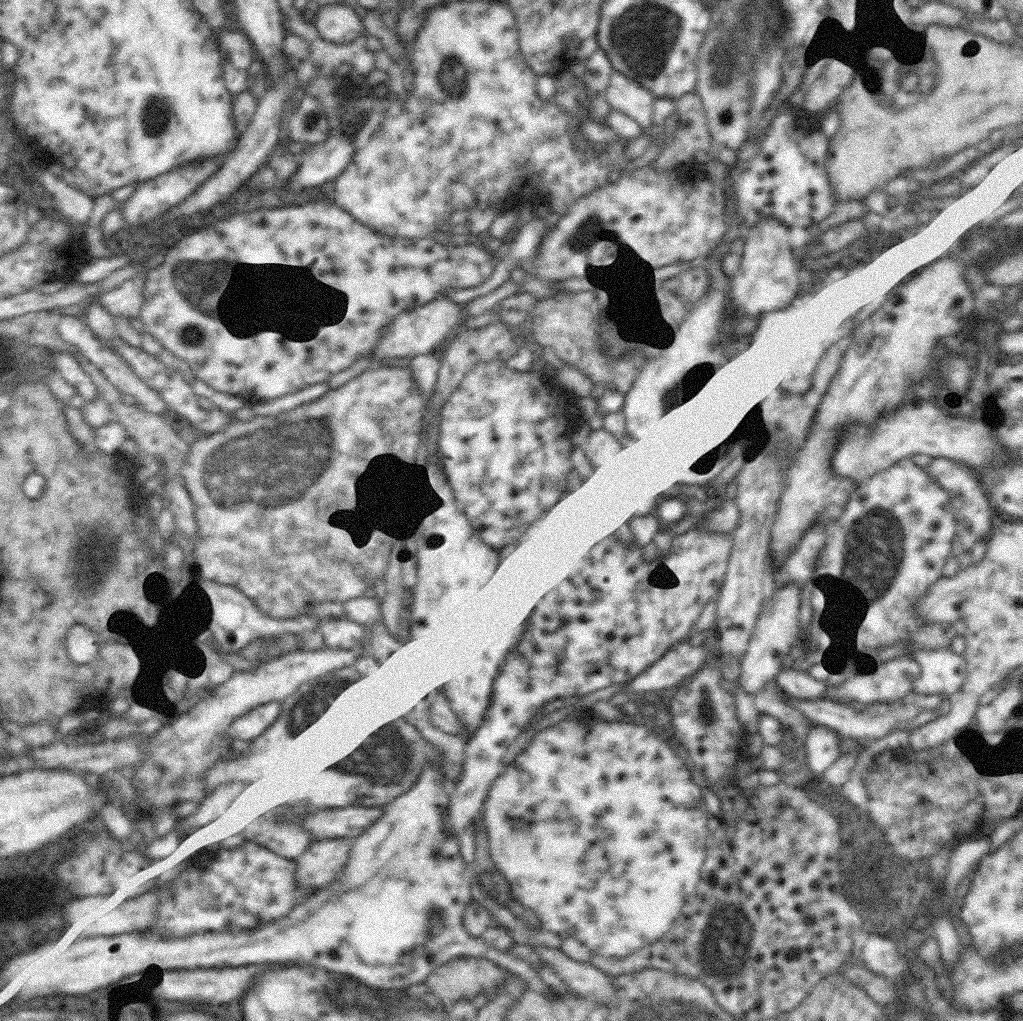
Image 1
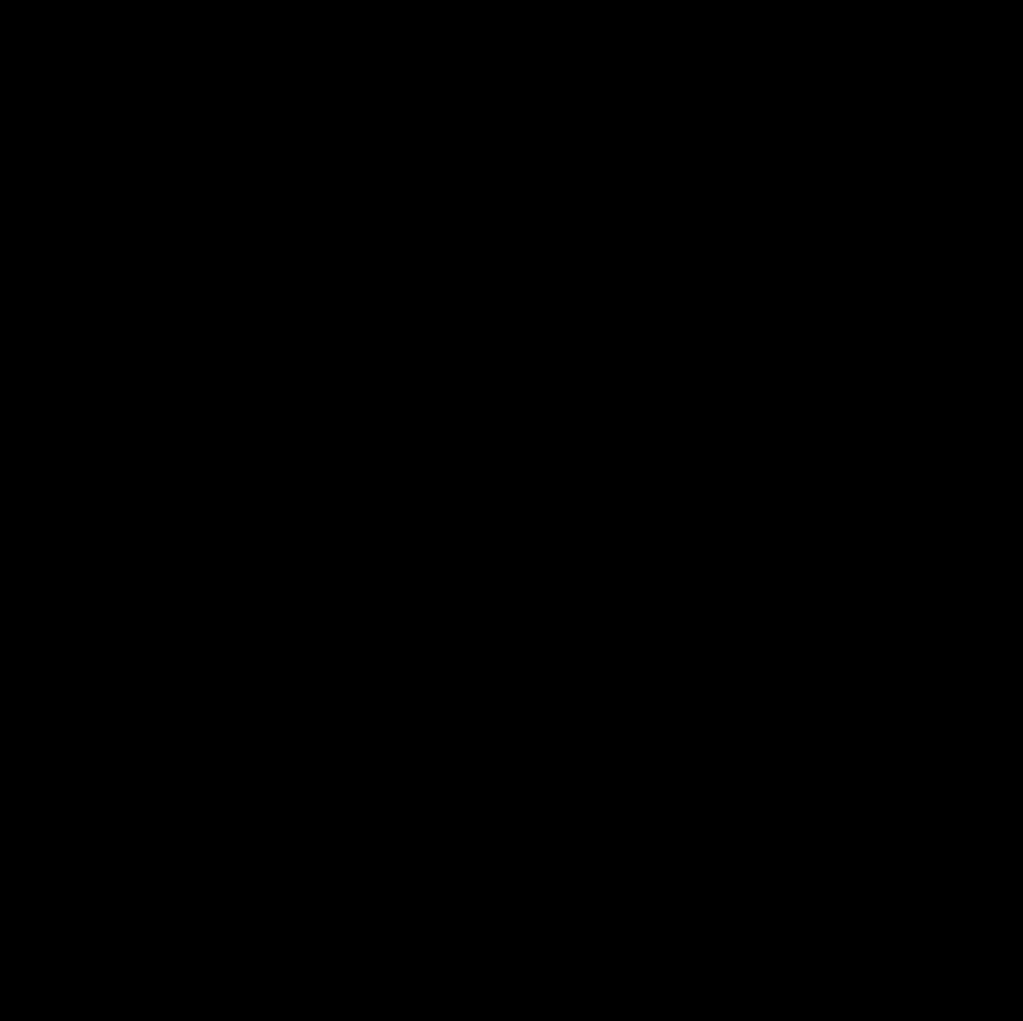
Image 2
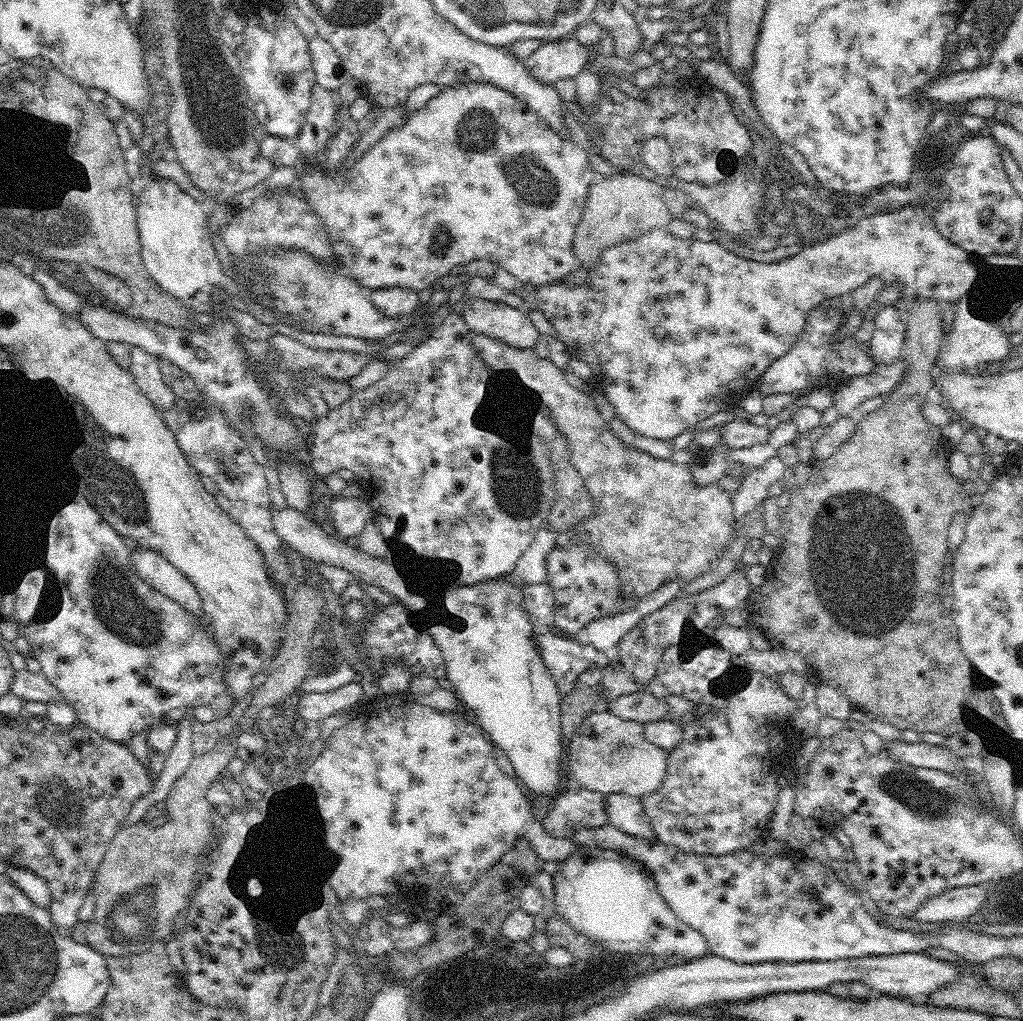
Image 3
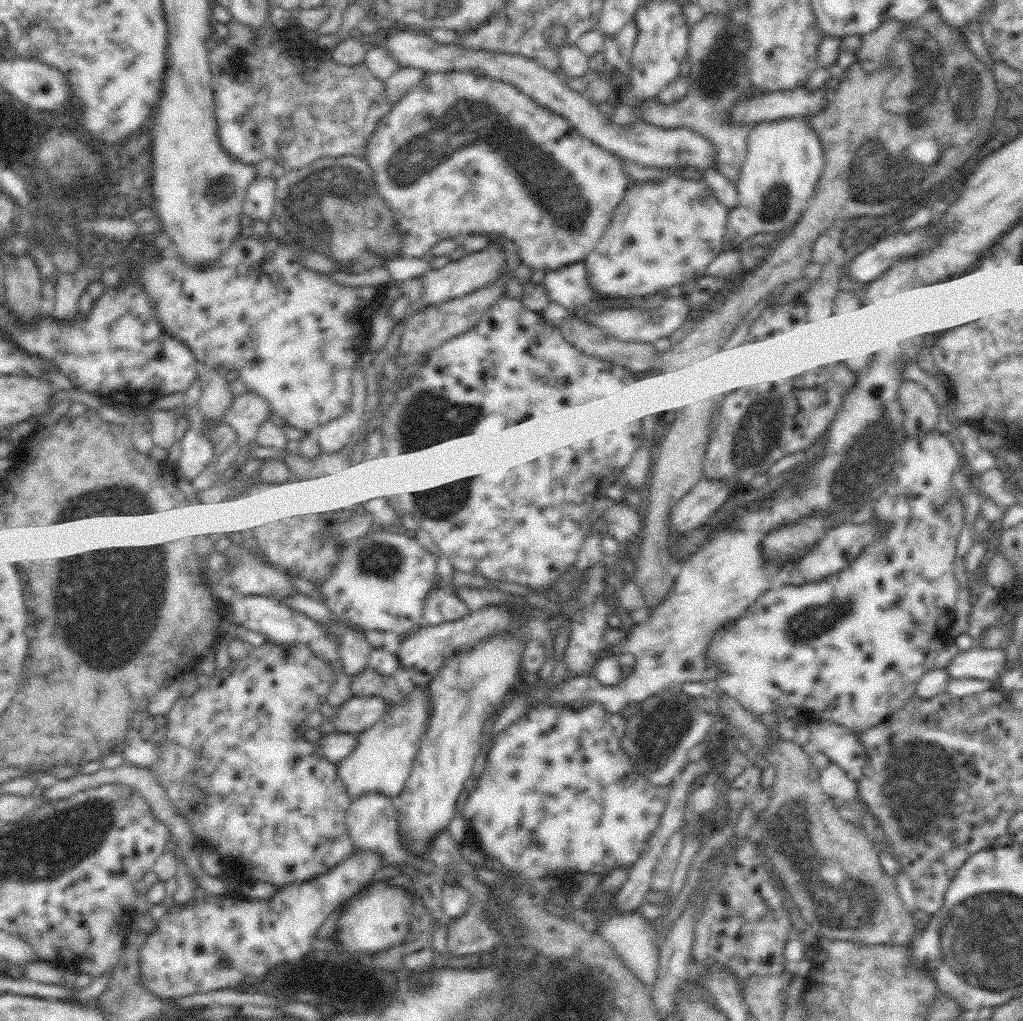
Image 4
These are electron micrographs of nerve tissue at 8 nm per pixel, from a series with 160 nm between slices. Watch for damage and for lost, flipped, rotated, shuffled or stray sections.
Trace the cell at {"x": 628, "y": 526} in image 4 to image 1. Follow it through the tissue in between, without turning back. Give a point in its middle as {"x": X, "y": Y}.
{"x": 601, "y": 449}

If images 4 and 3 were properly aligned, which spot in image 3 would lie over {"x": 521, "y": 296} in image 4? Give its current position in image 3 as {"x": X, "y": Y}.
{"x": 430, "y": 330}

